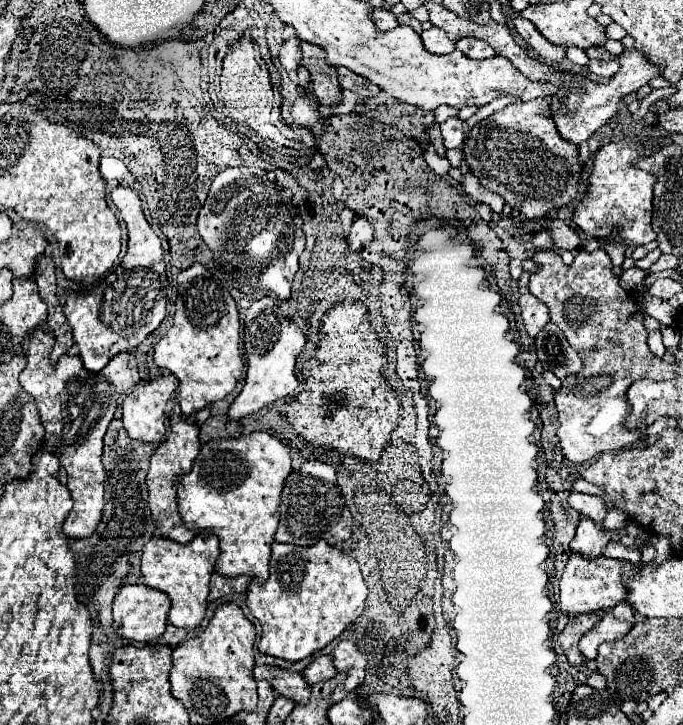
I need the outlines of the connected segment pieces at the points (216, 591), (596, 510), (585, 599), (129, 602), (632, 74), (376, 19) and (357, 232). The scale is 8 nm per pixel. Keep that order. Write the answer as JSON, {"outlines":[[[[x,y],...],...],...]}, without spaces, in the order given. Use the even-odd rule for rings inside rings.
{"outlines":[[[[219,573],[211,575],[211,593],[209,601],[217,601],[219,597],[225,597],[229,593],[243,593],[249,585],[249,577],[239,575],[239,577],[223,577]]],[[[573,491],[567,501],[569,501],[569,505],[571,505],[575,511],[579,511],[581,515],[587,515],[587,517],[589,517],[591,521],[595,521],[597,525],[603,523],[603,519],[605,519],[605,503],[603,503],[601,497]]],[[[571,553],[565,573],[561,577],[561,593],[559,593],[559,605],[561,609],[571,617],[577,613],[587,613],[587,611],[599,611],[599,609],[609,609],[615,607],[617,603],[627,599],[627,589],[623,587],[621,577],[627,571],[633,571],[635,565],[629,561],[619,561],[619,559],[609,559],[609,557],[597,557],[597,559],[587,559],[579,553]]],[[[125,585],[113,599],[113,629],[125,639],[133,639],[139,643],[155,641],[165,633],[169,607],[171,601],[165,593],[147,585]]],[[[625,49],[621,55],[619,55],[619,71],[611,77],[609,83],[603,83],[603,85],[595,85],[593,81],[587,81],[585,79],[579,79],[579,83],[585,85],[583,91],[565,91],[567,93],[567,109],[569,109],[569,115],[555,115],[553,121],[555,121],[555,127],[559,131],[559,135],[569,141],[569,143],[583,143],[585,139],[589,139],[601,125],[605,125],[611,117],[617,115],[617,103],[627,95],[627,93],[635,93],[639,87],[647,85],[653,77],[659,77],[661,75],[661,67],[655,63],[651,63],[647,59],[645,53],[637,51],[637,49]]],[[[375,7],[375,9],[371,11],[371,19],[373,19],[373,23],[375,23],[375,27],[377,27],[379,31],[389,31],[389,29],[393,29],[393,27],[397,25],[395,15],[393,15],[391,11],[381,9],[381,7]]],[[[357,217],[351,226],[351,235],[347,237],[348,247],[356,251],[373,239],[373,229],[365,217]]]]}

